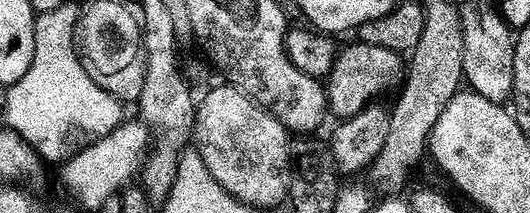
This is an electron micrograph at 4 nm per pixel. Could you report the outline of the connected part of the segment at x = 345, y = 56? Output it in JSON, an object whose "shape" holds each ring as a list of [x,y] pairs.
{"shape":[[[362,41],[354,42],[345,49],[343,47],[326,79],[329,113],[342,122],[356,117],[373,103],[376,94],[396,83],[399,85],[405,74],[406,62],[401,53]]]}

